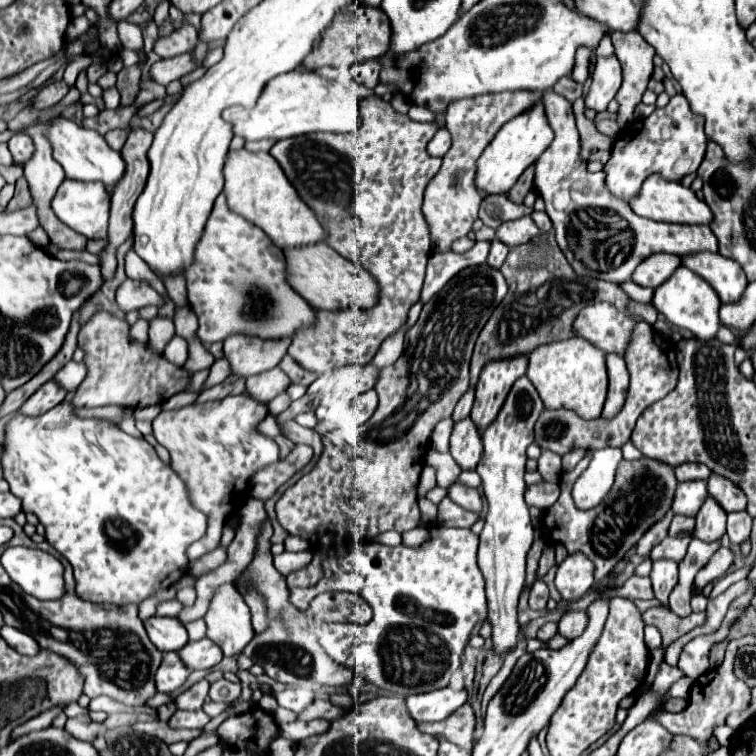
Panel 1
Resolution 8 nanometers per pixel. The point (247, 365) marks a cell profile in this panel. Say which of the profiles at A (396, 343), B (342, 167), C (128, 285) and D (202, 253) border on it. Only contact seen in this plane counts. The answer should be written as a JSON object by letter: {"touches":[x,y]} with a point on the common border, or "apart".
{"A":"apart","B":{"touches":[289,344]},"C":"apart","D":{"touches":[255,335]}}

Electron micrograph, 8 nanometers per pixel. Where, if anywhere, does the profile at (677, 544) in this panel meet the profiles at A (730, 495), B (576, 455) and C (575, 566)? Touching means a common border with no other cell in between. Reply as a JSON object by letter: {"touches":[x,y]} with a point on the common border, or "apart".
{"A":"apart","B":"apart","C":"apart"}

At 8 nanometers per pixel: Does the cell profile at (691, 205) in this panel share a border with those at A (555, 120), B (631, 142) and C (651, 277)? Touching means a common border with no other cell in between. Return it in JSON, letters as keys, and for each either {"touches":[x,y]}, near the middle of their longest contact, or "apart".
{"A":{"touches":[662,221]},"B":{"touches":[650,175]},"C":"apart"}

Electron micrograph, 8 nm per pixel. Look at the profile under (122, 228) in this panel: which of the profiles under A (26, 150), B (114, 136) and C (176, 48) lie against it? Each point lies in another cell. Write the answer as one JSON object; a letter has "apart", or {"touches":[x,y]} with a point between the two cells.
{"A":"apart","B":{"touches":[125,140]},"C":"apart"}

